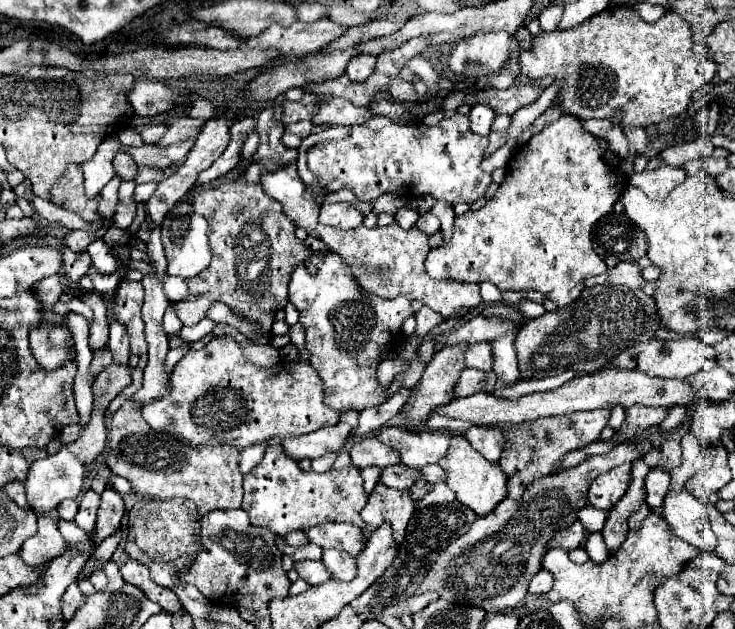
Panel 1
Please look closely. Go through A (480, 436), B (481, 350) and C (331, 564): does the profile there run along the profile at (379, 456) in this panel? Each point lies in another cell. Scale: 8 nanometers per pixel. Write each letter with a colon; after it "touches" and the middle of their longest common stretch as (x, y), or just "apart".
A: apart
B: apart
C: apart

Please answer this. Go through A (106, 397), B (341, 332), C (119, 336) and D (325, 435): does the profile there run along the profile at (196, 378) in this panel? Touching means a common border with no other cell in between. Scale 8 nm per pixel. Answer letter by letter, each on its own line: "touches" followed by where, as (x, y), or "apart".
A: apart
B: touches (322, 388)
C: apart
D: touches (313, 430)

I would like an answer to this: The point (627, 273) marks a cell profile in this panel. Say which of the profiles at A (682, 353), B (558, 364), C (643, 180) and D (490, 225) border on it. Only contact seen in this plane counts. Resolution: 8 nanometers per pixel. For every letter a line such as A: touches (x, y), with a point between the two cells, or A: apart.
A: apart
B: touches (614, 284)
C: apart
D: touches (593, 275)

